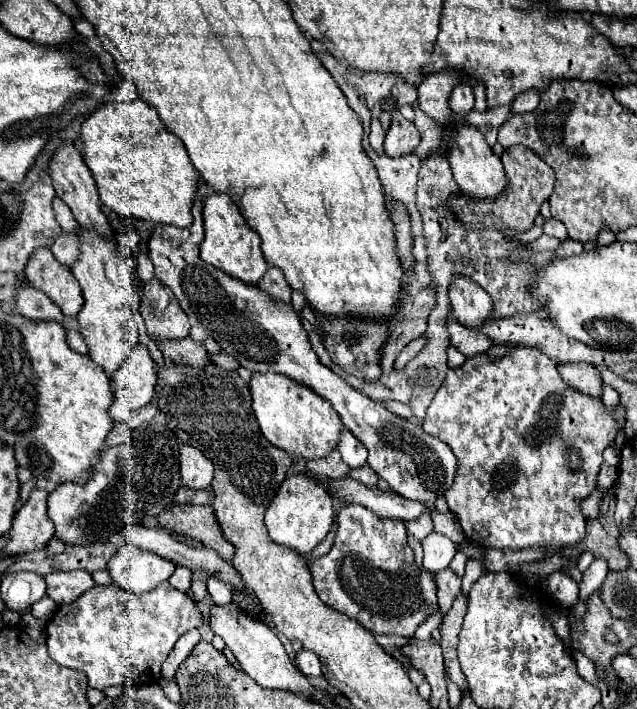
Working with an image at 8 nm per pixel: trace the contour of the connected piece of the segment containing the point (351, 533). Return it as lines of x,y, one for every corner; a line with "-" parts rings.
343,506
337,516
337,536
329,550
329,554
307,560
309,572
313,576
313,586
319,594
319,598
333,610
345,614
347,618
353,618
359,622
365,630
379,632
379,634
399,634
411,638
415,630
439,610
437,606
437,586
435,586
435,574
419,568
413,560
413,550
407,544
405,534
405,522
403,520
389,520
379,518
375,512
363,506

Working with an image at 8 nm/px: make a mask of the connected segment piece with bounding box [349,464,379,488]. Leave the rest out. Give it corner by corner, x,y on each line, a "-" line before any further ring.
363,466
363,468
353,468
353,470
349,470
349,474
351,476
355,476
355,480
359,480
359,482
363,482
363,484
367,484
367,486
377,486
377,480
379,480
379,476
373,472
373,468
371,466

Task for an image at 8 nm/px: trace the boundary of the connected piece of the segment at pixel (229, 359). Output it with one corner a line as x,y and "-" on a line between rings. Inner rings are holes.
207,352
207,358
213,362
213,364
217,364
217,366
221,366
221,368
225,368
225,370
237,370
239,368
239,364
237,364
237,360
231,356
231,354
227,354
227,352
219,352
219,354
209,354

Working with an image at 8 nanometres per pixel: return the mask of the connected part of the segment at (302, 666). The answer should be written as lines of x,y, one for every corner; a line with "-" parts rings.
301,650
297,654
297,666
305,676
319,676
321,674
321,662
315,652
311,650

